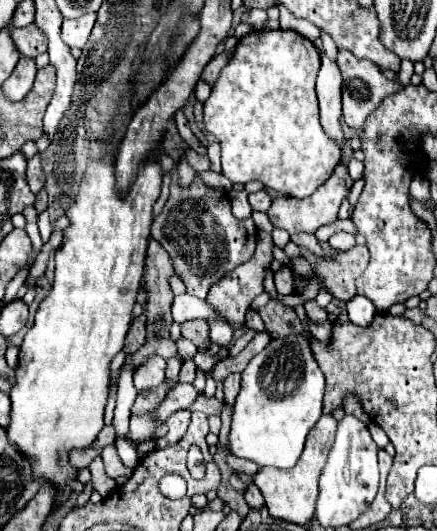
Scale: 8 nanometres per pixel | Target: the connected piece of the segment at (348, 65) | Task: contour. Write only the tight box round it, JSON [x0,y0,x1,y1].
[337,50,399,130]

